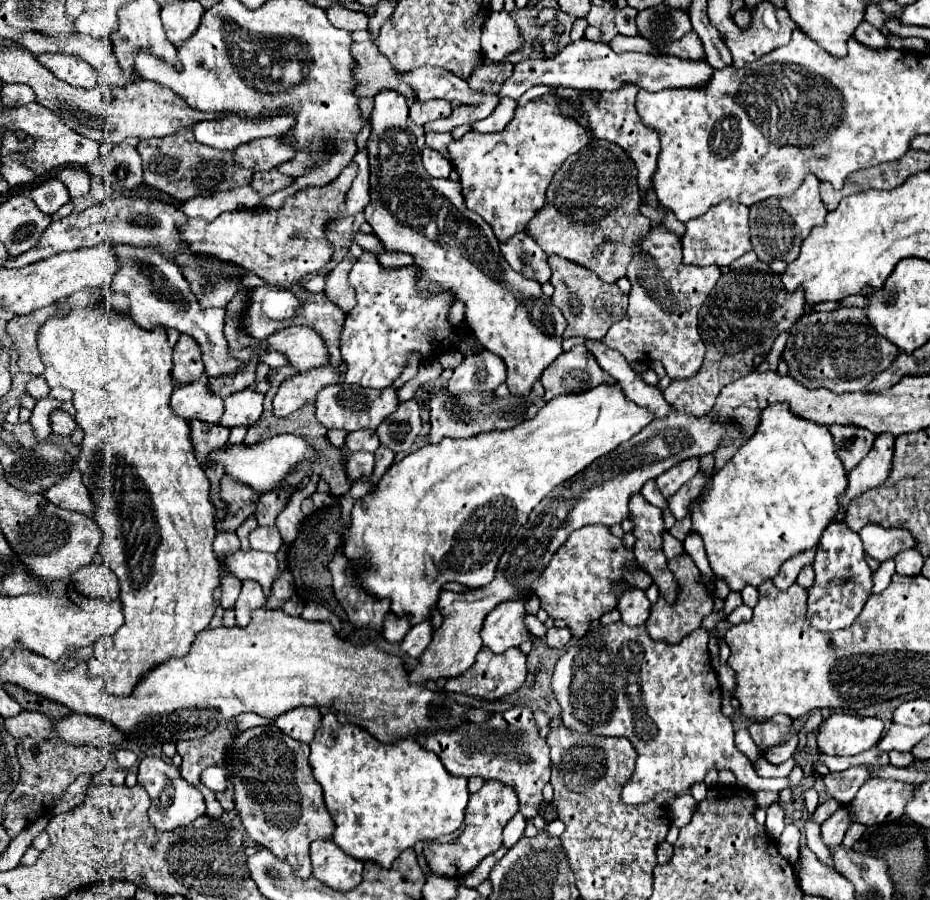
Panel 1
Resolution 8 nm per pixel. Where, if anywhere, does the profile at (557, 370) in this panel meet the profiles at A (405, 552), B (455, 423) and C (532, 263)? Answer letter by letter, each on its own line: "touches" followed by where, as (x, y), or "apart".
A: touches (581, 392)
B: touches (542, 390)
C: apart

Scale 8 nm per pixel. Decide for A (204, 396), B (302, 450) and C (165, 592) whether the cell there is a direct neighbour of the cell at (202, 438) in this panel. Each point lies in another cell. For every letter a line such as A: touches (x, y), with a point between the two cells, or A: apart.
A: touches (204, 421)
B: touches (215, 451)
C: touches (193, 445)

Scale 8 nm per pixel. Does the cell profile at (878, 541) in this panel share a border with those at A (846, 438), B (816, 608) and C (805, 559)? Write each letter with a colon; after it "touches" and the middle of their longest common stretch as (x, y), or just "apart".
A: apart
B: touches (861, 543)
C: apart

